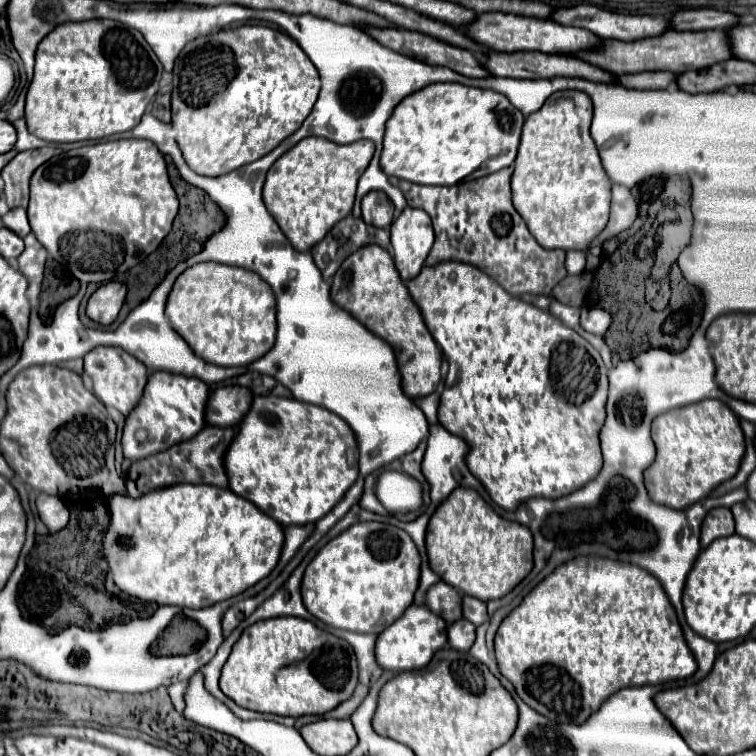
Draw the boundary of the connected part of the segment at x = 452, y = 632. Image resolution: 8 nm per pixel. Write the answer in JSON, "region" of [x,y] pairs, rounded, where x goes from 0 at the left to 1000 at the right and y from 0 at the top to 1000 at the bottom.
{"region":[[[604,820],[591,831],[591,841],[597,857],[618,862],[628,849],[628,825],[623,825],[620,820]]]}

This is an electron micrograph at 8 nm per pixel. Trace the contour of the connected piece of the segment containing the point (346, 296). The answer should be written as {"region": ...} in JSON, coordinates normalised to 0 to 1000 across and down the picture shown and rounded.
{"region":[[[491,323],[464,336],[440,365],[438,394],[493,442],[517,455],[533,497],[533,519],[541,526],[557,526],[575,519],[583,505],[586,466],[565,437],[554,405],[546,399],[536,373],[522,357],[517,336],[509,328]]]}

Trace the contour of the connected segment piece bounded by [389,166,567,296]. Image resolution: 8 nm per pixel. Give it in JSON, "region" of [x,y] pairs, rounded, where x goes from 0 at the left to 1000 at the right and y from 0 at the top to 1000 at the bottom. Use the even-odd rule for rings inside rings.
{"region":[[[679,220],[665,222],[644,235],[628,241],[610,241],[602,246],[560,246],[538,238],[515,235],[528,246],[544,275],[562,278],[575,302],[575,325],[565,341],[565,352],[581,347],[618,347],[652,365],[673,389],[726,389],[747,365],[747,333],[721,331],[697,304],[692,288],[676,270],[676,230]],[[655,288],[655,307],[652,294]],[[745,354],[745,357],[742,357]]]}

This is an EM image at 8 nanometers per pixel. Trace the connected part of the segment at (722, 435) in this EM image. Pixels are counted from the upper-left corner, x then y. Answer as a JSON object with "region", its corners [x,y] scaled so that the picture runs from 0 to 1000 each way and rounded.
{"region":[[[930,529],[869,550],[861,577],[869,590],[869,606],[853,624],[853,643],[869,667],[893,675],[925,664],[954,638],[970,632],[985,601],[978,553],[954,529]]]}

